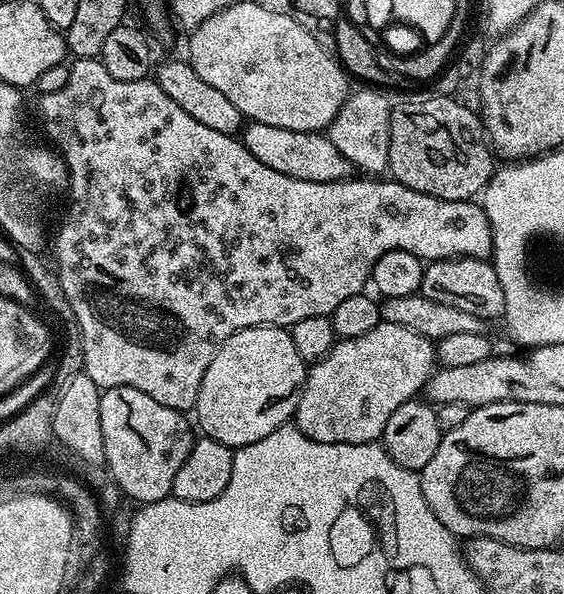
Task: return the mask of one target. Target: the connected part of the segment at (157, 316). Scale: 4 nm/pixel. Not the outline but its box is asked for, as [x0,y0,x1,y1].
[38,57,493,412]

